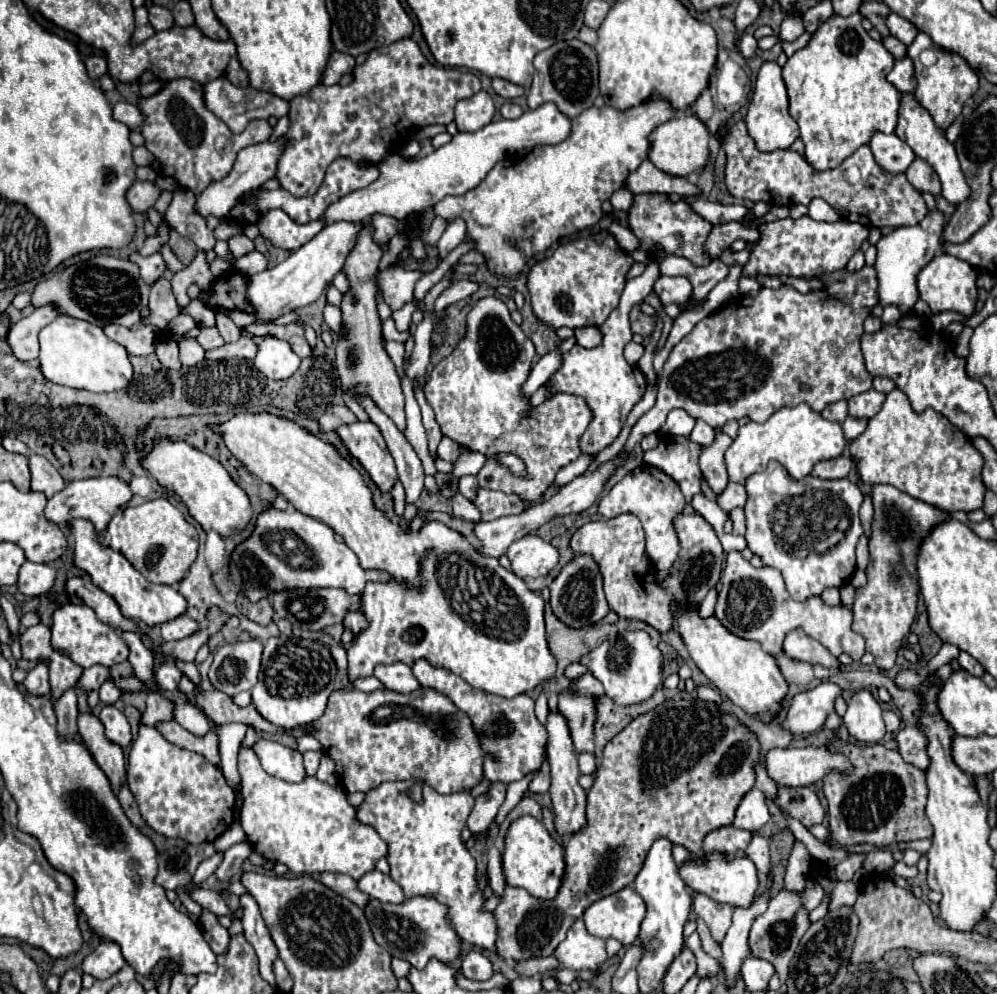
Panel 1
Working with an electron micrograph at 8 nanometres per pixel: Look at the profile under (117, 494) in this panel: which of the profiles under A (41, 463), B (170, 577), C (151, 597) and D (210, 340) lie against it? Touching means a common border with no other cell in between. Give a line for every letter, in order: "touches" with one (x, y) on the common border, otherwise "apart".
A: touches (57, 492)
B: touches (111, 518)
C: touches (84, 518)
D: apart

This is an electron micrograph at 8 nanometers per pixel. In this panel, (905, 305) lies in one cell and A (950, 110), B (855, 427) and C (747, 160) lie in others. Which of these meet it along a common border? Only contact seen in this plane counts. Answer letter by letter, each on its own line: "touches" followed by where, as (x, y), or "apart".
A: apart
B: apart
C: touches (909, 225)

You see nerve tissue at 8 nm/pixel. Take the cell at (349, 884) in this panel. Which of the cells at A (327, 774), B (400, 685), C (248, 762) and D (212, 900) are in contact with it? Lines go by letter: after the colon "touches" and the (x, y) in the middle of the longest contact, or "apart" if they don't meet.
A: apart
B: apart
C: touches (339, 873)
D: apart

